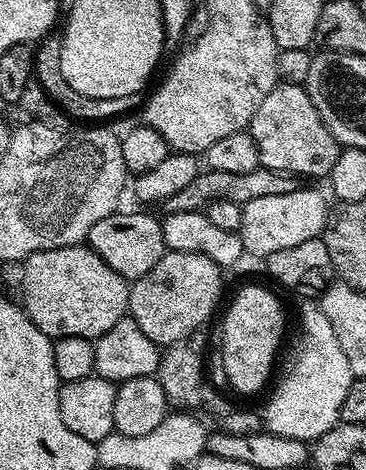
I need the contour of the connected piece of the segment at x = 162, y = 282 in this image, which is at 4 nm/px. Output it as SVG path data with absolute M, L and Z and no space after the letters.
M188 252L163 253L163 256L139 280L131 284L131 297L127 307L130 319L141 326L141 331L154 344L166 346L176 344L189 334L200 331L203 323L215 312L219 295L223 292L224 269L218 268L205 254Z

